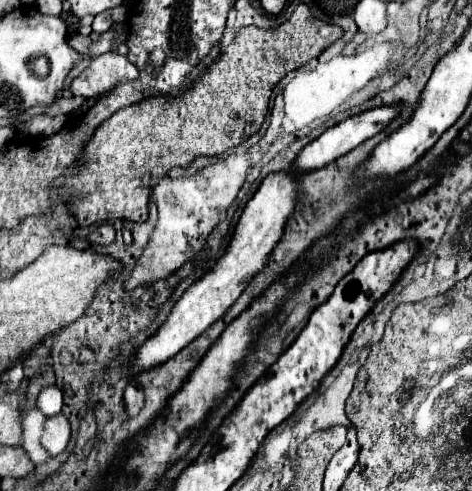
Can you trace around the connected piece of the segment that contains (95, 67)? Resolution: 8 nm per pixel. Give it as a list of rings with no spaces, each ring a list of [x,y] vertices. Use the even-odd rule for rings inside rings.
[[[107,51],[91,61],[87,69],[83,69],[71,83],[71,93],[81,97],[95,97],[109,89],[113,89],[117,83],[135,79],[137,67],[117,51]]]

